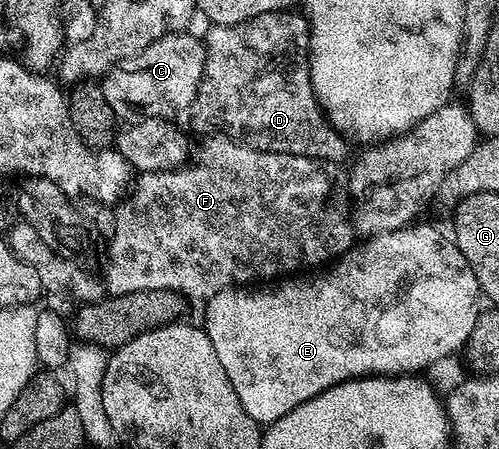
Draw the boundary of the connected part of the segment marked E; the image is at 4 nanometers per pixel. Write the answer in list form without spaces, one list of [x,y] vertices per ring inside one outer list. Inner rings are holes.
[[[419,224],[365,239],[361,243],[364,244],[361,248],[359,246],[349,248],[343,256],[315,274],[296,274],[291,278],[269,283],[267,286],[233,286],[214,294],[212,299],[203,305],[202,327],[208,333],[210,342],[214,342],[214,354],[218,354],[218,362],[222,362],[222,370],[226,370],[226,378],[230,378],[230,386],[234,386],[234,394],[238,394],[238,402],[242,402],[246,414],[250,414],[250,418],[254,418],[257,424],[261,426],[272,424],[290,410],[294,410],[294,406],[302,406],[302,402],[347,380],[359,380],[366,376],[420,374],[423,373],[423,368],[446,359],[451,352],[459,353],[465,347],[482,311],[480,284],[476,281],[474,270],[460,253],[460,247],[455,239],[448,237],[447,240],[438,229],[431,228],[428,224]]]

